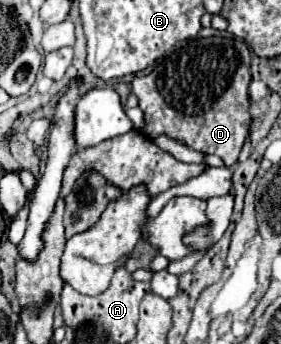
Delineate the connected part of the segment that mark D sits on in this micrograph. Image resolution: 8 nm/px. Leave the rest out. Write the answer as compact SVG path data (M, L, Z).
M207 37L207 39L191 39L185 45L177 47L171 55L163 57L155 63L153 71L147 75L137 75L133 79L133 93L139 99L139 107L143 111L145 127L141 129L151 139L159 135L167 135L195 151L217 155L223 159L225 167L237 163L245 137L249 133L249 47L241 39L227 39L227 37Z

